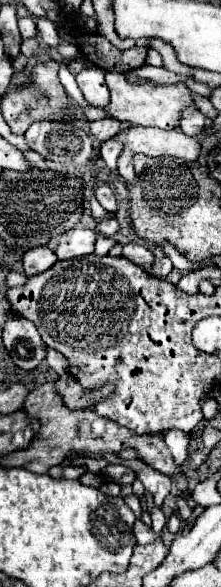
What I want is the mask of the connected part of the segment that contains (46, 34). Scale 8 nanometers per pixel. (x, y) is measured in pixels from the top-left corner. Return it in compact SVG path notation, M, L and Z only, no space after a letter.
M34 16L36 27L38 29L43 42L50 46L57 48L60 43L60 36L54 24L46 18Z

